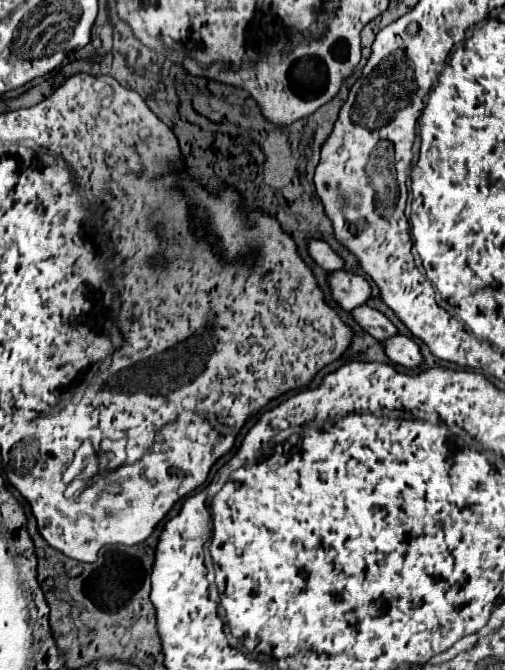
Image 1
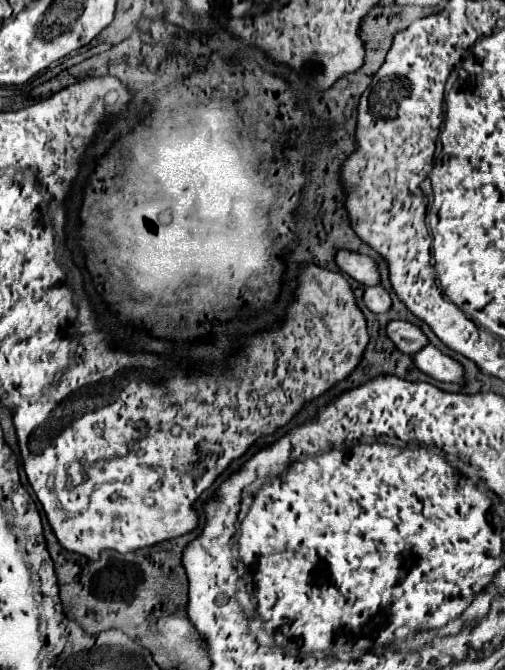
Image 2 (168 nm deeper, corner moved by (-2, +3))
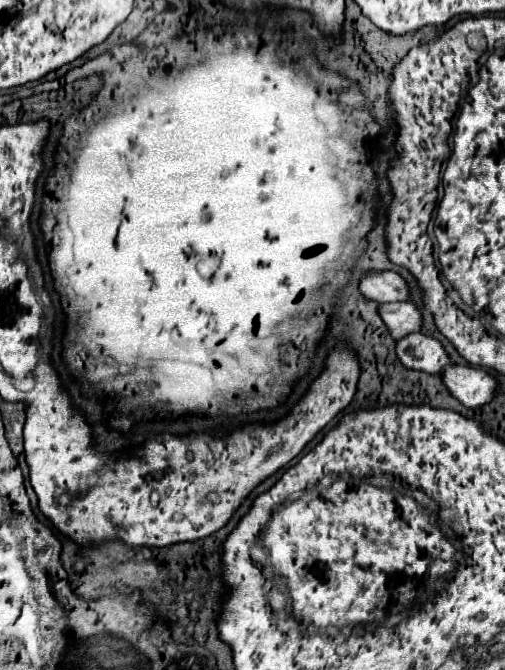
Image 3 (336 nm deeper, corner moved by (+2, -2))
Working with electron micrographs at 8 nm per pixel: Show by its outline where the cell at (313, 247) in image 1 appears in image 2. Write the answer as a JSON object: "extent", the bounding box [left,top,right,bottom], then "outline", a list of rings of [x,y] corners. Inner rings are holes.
{"extent":[334,250,378,286],"outline":[[[338,250],[334,260],[336,260],[336,266],[344,274],[352,276],[354,280],[360,280],[364,286],[378,284],[378,270],[376,270],[376,264],[372,258],[350,252],[350,250]]]}

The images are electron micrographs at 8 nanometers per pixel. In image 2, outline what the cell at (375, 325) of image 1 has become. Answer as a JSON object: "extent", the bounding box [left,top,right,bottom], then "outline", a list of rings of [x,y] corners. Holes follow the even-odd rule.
{"extent":[386,320,428,354],"outline":[[[390,320],[386,324],[386,336],[404,354],[412,354],[414,350],[420,350],[422,344],[428,342],[428,338],[420,332],[418,326],[410,324],[410,322],[404,322],[404,320]]]}

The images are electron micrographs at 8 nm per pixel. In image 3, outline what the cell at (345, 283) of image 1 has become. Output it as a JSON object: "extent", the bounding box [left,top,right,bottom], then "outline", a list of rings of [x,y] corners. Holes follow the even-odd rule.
{"extent":[380,301,422,341],"outline":[[[406,301],[406,303],[382,303],[380,305],[380,317],[388,325],[390,335],[400,341],[410,333],[418,333],[422,329],[422,313],[420,309]]]}

